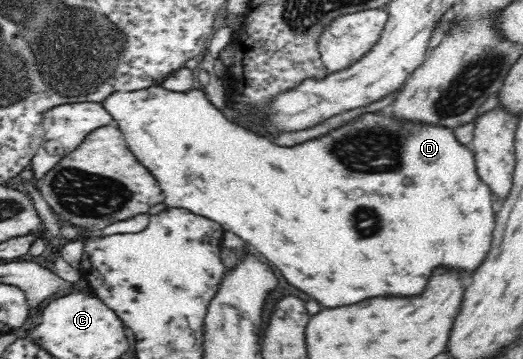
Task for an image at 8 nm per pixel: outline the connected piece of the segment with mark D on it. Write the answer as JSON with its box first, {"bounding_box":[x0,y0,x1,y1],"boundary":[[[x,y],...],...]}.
{"bounding_box":[100,85,467,308],"boundary":[[[158,85],[140,88],[140,90],[128,90],[128,92],[114,90],[100,102],[100,105],[108,111],[114,124],[118,124],[118,128],[122,130],[128,148],[156,176],[162,192],[166,194],[166,206],[188,209],[198,216],[204,216],[220,224],[225,231],[236,234],[247,244],[252,245],[263,260],[277,266],[287,282],[300,288],[308,296],[316,298],[322,306],[338,308],[338,306],[362,302],[366,298],[388,296],[388,294],[414,296],[424,290],[436,266],[448,266],[448,168],[452,168],[452,152],[466,152],[467,147],[458,142],[453,128],[429,122],[417,122],[417,120],[404,120],[378,110],[378,112],[364,112],[318,138],[310,138],[306,142],[294,144],[292,148],[282,148],[278,144],[272,144],[266,136],[258,136],[257,133],[248,132],[240,125],[232,124],[222,111],[212,105],[204,88],[172,92]]]}

